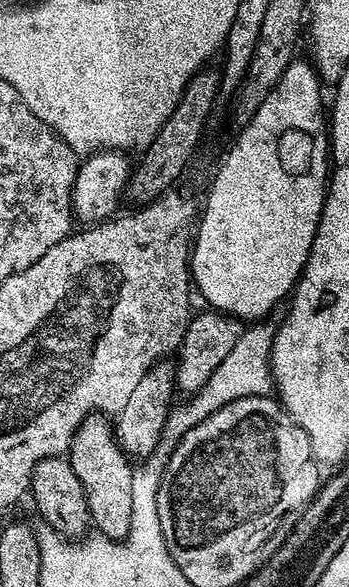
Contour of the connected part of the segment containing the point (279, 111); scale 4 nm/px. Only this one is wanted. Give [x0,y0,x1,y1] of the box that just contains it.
[190,60,330,320]

